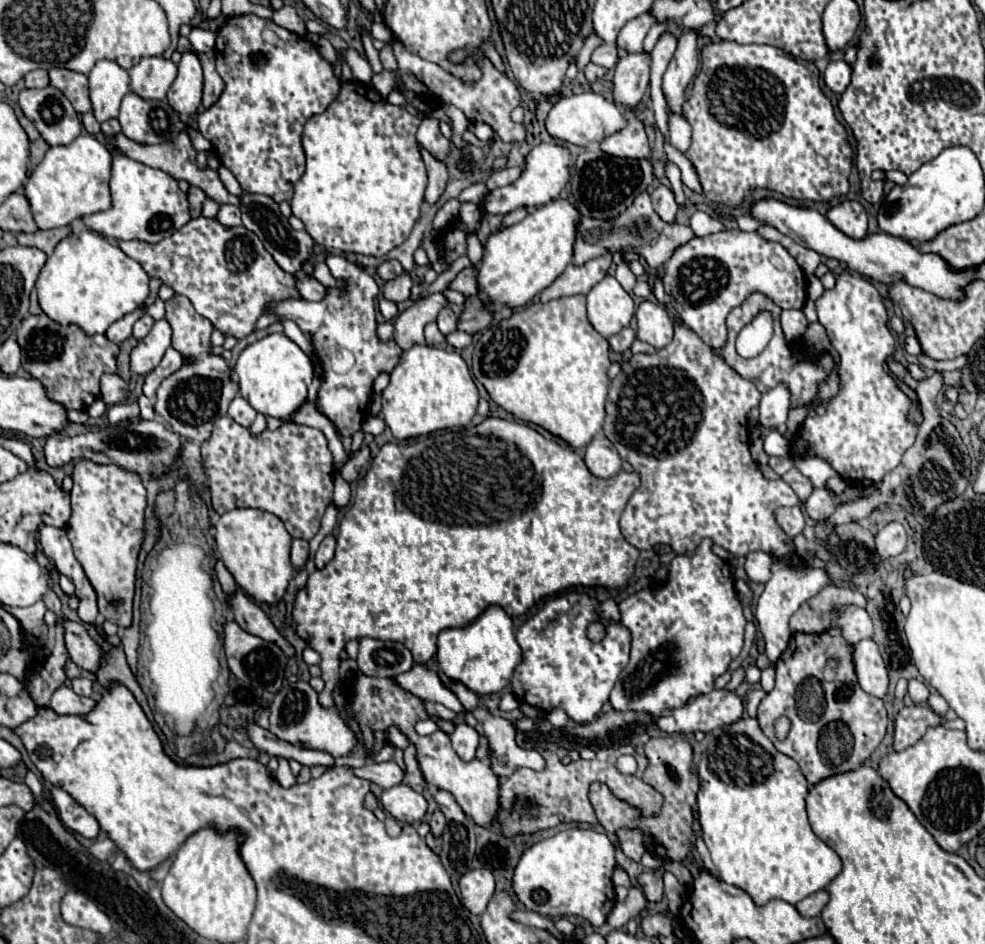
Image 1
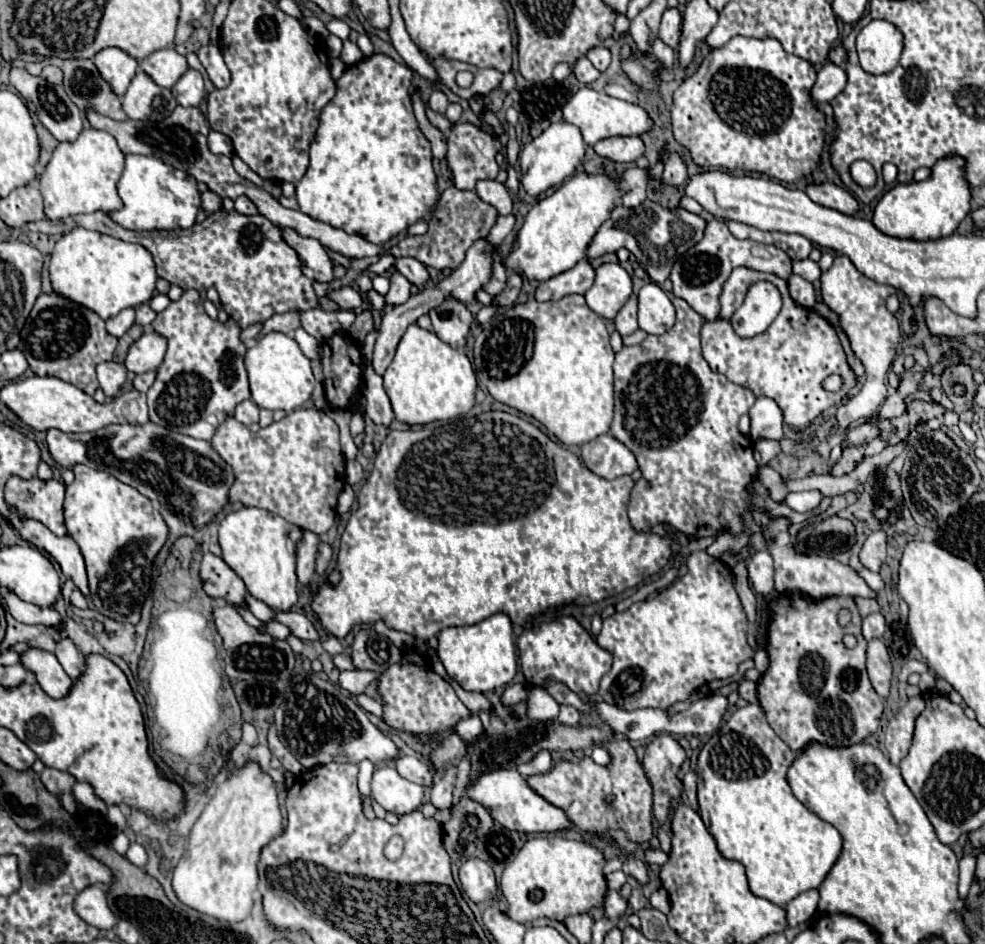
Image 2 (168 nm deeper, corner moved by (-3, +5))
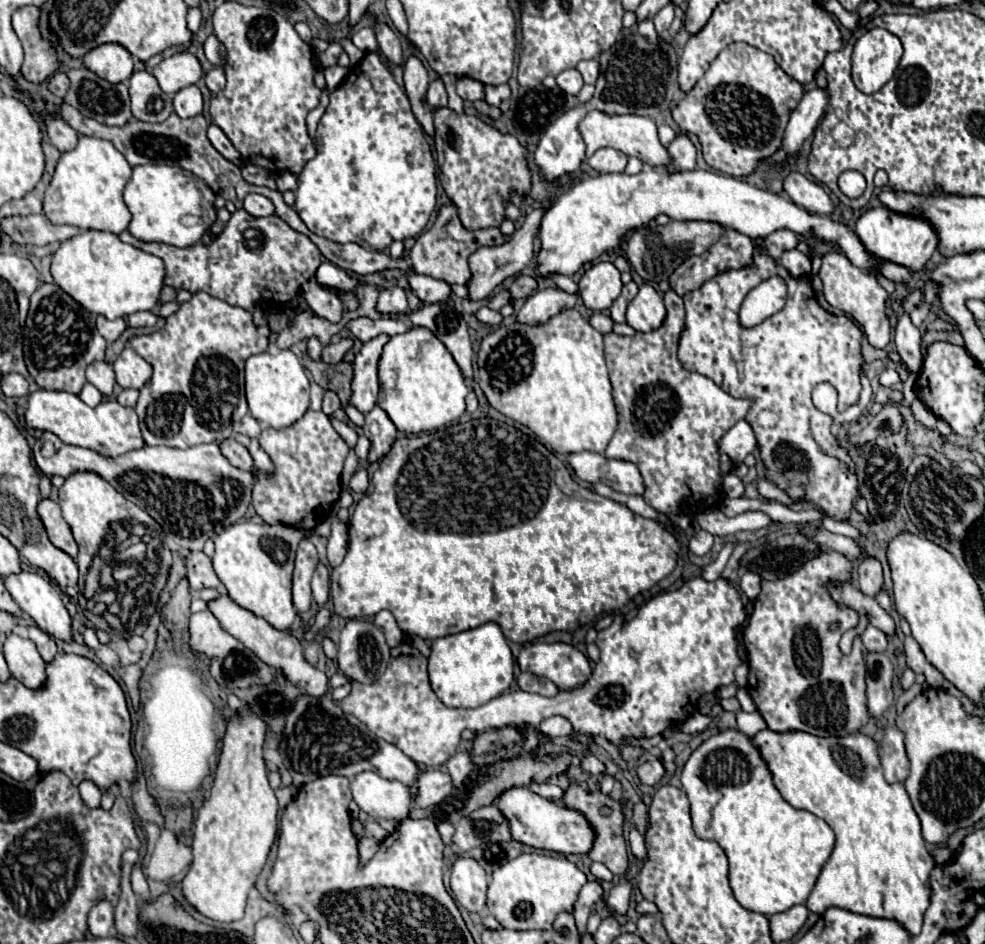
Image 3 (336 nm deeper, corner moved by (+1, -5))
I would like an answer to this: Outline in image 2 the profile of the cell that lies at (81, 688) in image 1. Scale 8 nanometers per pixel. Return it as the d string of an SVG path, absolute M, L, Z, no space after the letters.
M60 638L60 640L56 640L54 646L56 646L54 654L56 654L58 662L66 670L66 674L76 680L78 674L84 670L84 656L76 650L76 646L70 638Z

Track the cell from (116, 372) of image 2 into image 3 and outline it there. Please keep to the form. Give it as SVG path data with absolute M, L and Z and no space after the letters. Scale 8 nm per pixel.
M92 362L86 368L86 378L90 384L94 384L104 396L112 396L112 390L116 386L116 376L110 364L106 362Z

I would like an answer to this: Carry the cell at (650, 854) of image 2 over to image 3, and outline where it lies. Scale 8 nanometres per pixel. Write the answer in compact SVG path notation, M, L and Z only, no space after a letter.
M636 828L630 830L630 850L632 854L640 860L640 862L646 862L648 860L648 850L644 846L644 838L640 836L640 832Z

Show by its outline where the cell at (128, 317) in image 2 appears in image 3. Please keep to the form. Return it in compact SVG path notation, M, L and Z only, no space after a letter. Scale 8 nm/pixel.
M98 316L98 332L106 342L114 342L120 338L120 334L126 330L126 322L122 318L106 320L104 316Z

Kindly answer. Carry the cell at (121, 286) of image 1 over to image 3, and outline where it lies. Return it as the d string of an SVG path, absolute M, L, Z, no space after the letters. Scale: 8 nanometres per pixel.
M86 230L74 236L52 256L54 282L82 304L92 314L102 314L108 320L124 318L134 312L152 310L164 286L164 262L130 244L118 240L112 232Z

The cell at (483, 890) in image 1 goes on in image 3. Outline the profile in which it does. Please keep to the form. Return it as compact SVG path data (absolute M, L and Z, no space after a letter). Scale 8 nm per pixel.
M456 858L450 876L450 888L468 912L484 914L488 880L484 868L474 858Z

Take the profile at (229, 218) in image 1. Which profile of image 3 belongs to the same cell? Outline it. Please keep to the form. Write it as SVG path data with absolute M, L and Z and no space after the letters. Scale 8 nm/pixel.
M248 194L244 198L244 210L254 218L262 218L262 216L272 216L274 214L272 202L266 196L260 196L260 194Z

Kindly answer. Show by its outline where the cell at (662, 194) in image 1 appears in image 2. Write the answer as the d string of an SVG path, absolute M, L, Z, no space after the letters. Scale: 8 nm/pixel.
M676 152L670 154L670 158L666 160L662 180L664 180L664 184L670 184L670 186L682 186L688 180L688 170L686 170L684 158L680 154L676 154Z

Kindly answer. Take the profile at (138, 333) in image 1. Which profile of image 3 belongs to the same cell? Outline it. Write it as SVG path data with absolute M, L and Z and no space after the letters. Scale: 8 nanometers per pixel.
M136 312L136 314L130 314L130 316L128 316L128 324L134 326L134 328L154 326L156 320L158 320L158 316L152 314L152 312Z

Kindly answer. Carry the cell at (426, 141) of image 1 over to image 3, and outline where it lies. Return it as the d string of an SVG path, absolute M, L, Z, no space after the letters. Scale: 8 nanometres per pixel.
M436 78L436 80L430 84L428 94L426 94L426 102L428 102L428 106L430 106L432 112L448 104L448 96L446 96L446 90L444 90L444 84L440 82L440 78Z

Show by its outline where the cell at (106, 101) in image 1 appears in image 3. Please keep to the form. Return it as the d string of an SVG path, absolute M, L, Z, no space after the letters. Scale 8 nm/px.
M102 44L84 56L84 66L110 84L120 84L128 82L132 76L134 60L126 48L120 48L120 44Z

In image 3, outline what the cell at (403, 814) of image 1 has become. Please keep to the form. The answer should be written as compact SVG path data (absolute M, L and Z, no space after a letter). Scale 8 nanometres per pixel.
M360 772L352 784L352 796L356 804L372 818L404 820L412 806L408 788L398 780L384 780L374 772Z

